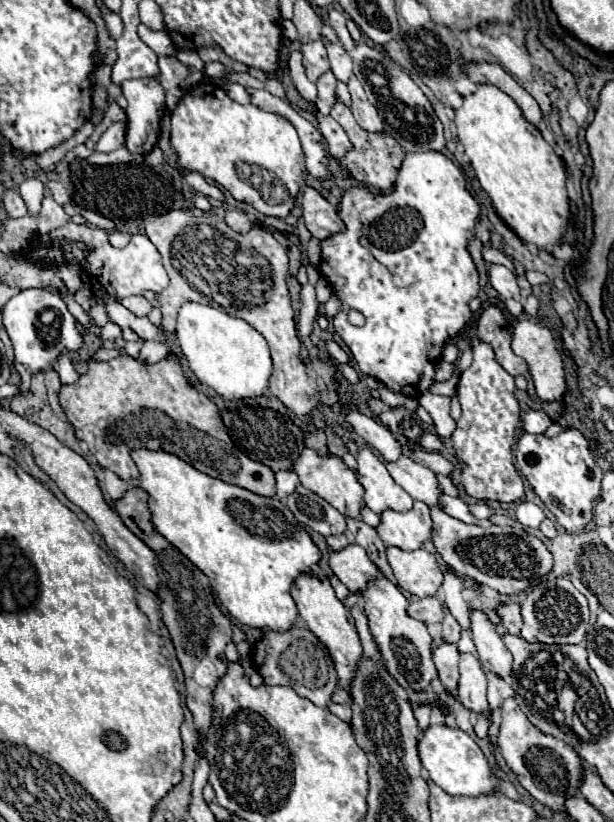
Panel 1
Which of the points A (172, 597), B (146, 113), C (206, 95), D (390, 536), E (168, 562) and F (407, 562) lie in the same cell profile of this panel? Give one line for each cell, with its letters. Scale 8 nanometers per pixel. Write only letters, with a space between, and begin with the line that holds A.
A E
B
C
D
F

